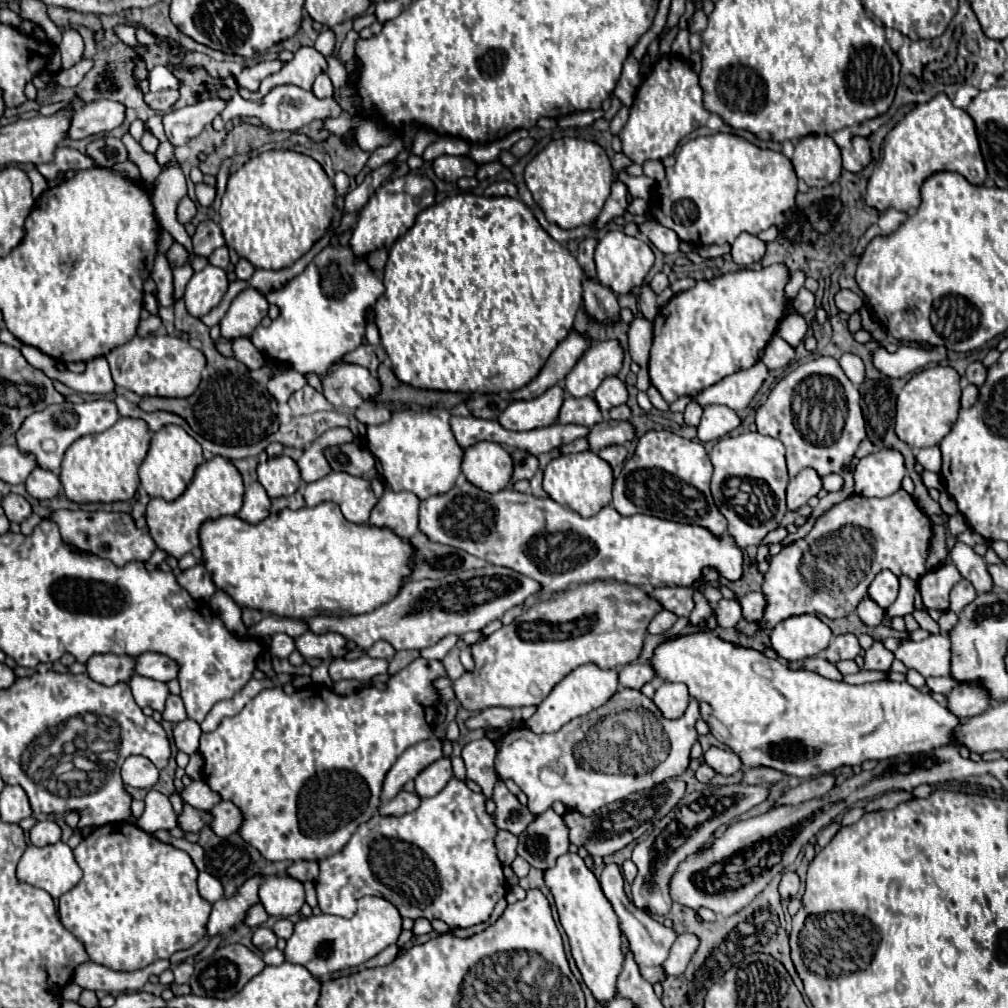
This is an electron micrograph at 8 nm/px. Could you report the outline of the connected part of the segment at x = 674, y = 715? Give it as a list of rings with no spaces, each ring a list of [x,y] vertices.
[[[662,683],[652,701],[666,719],[678,719],[686,711],[690,697],[684,683]]]

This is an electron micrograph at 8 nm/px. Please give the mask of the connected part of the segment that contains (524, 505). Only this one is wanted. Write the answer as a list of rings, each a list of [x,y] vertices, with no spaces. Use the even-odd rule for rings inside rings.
[[[464,475],[458,479],[456,487],[452,487],[448,493],[436,495],[436,497],[428,497],[428,499],[424,499],[424,501],[420,503],[420,531],[426,533],[426,537],[428,537],[430,541],[438,541],[438,543],[442,543],[442,545],[450,545],[450,547],[462,549],[462,551],[466,551],[466,553],[470,553],[470,555],[476,555],[476,557],[480,557],[480,559],[486,559],[486,557],[488,557],[488,563],[492,563],[492,565],[502,565],[502,567],[514,569],[514,571],[518,571],[518,573],[522,573],[522,575],[526,575],[526,577],[538,581],[538,583],[542,585],[542,595],[554,595],[554,593],[566,591],[566,589],[568,589],[570,585],[574,585],[574,583],[590,583],[590,581],[596,581],[596,579],[600,579],[600,581],[614,579],[614,581],[630,583],[630,585],[636,585],[636,587],[642,587],[642,589],[674,587],[674,585],[692,585],[692,583],[700,577],[700,573],[702,573],[702,569],[704,569],[706,565],[714,567],[722,577],[726,577],[726,579],[730,579],[730,581],[736,581],[736,579],[742,577],[742,565],[744,565],[744,561],[742,561],[742,551],[734,545],[732,537],[728,537],[728,535],[724,535],[722,539],[718,539],[718,537],[714,537],[708,529],[702,529],[702,527],[696,527],[696,525],[684,525],[684,523],[664,521],[664,519],[650,517],[650,515],[630,515],[630,517],[622,517],[612,505],[606,505],[606,507],[604,507],[600,513],[596,513],[594,517],[584,519],[584,517],[580,517],[578,513],[574,513],[572,509],[568,509],[568,507],[556,503],[556,501],[550,499],[550,497],[544,497],[544,499],[542,499],[542,497],[534,497],[534,495],[530,495],[530,493],[518,493],[518,491],[514,491],[514,489],[502,489],[502,491],[498,491],[498,493],[494,493],[494,495],[492,495],[492,493],[486,493],[486,491],[478,489],[476,485],[472,485]]]

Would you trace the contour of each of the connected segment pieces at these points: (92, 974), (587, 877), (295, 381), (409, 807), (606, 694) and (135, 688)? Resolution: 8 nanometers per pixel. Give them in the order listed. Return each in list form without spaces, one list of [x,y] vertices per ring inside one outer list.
[[[84,961],[74,969],[72,981],[78,983],[82,989],[92,989],[92,991],[106,991],[106,993],[130,993],[130,991],[140,991],[150,975],[160,975],[164,969],[168,969],[168,961],[154,961],[146,969],[132,971],[132,973],[120,973],[112,971],[108,967],[96,965],[92,961]]]
[[[566,853],[558,857],[554,867],[544,871],[544,883],[554,895],[556,909],[560,923],[570,939],[574,961],[584,975],[584,983],[590,987],[592,995],[598,1003],[606,1003],[616,997],[616,979],[622,971],[622,951],[620,951],[620,927],[618,917],[606,901],[606,895],[602,893],[602,887],[596,879],[596,875],[586,867],[582,857],[578,853]]]
[[[288,369],[280,375],[274,375],[270,381],[268,381],[268,391],[274,395],[274,399],[282,405],[288,401],[288,397],[298,391],[302,385],[306,385],[306,379],[302,373],[294,371],[294,369]]]
[[[400,791],[400,793],[396,795],[396,799],[392,799],[392,801],[388,801],[388,803],[382,803],[378,811],[380,811],[382,815],[396,815],[396,817],[400,817],[400,815],[404,815],[404,813],[414,811],[418,805],[420,805],[420,797],[418,797],[416,793]]]
[[[594,663],[588,665],[580,665],[578,669],[570,671],[546,697],[546,701],[542,701],[536,707],[536,713],[526,721],[526,727],[532,729],[534,733],[556,733],[558,729],[562,729],[562,725],[566,725],[568,721],[580,717],[580,715],[588,715],[592,709],[598,709],[600,705],[604,705],[618,689],[618,673],[610,671],[610,669],[600,669]]]
[[[142,675],[130,677],[130,689],[132,689],[134,701],[140,707],[152,707],[154,711],[162,711],[164,701],[170,695],[166,683],[154,681],[154,679],[148,679],[148,677],[142,677]]]

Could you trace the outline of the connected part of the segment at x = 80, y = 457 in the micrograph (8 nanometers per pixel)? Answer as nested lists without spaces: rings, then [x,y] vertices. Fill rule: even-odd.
[[[120,417],[108,431],[80,437],[70,445],[62,459],[60,481],[68,499],[76,503],[112,503],[130,501],[138,489],[138,467],[150,445],[150,429],[142,419]]]

